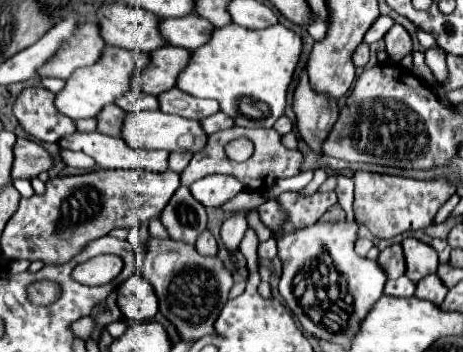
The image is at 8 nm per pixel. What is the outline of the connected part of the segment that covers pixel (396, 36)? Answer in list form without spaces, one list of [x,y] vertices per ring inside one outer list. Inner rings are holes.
[[[393,25],[391,31],[387,31],[385,35],[385,49],[389,53],[389,59],[399,63],[405,55],[409,55],[413,51],[413,41],[411,35],[407,33],[407,29],[403,25]]]

